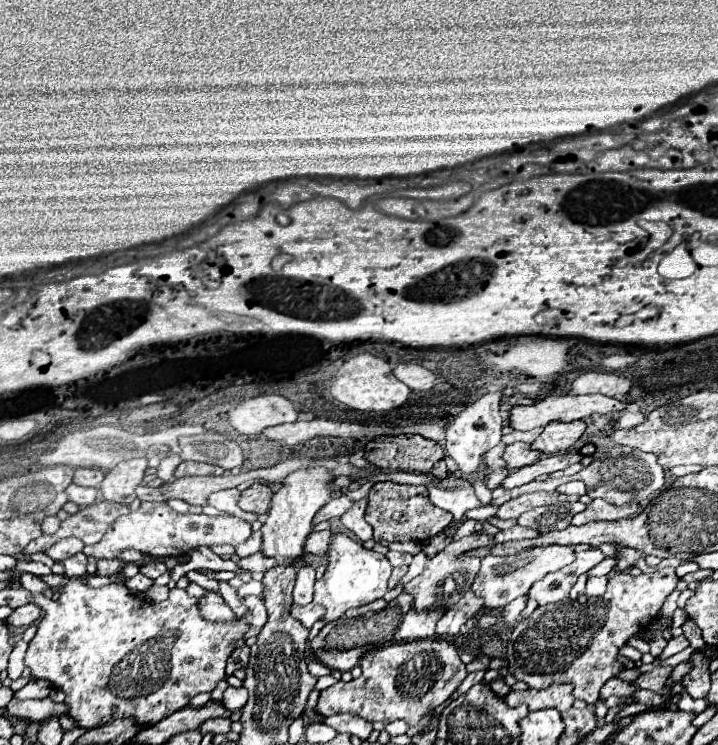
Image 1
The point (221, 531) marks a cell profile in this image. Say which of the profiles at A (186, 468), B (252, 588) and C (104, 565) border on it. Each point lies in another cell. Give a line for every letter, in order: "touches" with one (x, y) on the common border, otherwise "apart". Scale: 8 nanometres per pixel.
A: apart
B: apart
C: touches (108, 558)

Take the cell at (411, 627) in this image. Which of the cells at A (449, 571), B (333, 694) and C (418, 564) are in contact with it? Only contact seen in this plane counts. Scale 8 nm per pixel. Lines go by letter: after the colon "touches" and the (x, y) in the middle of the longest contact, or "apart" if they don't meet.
A: touches (429, 608)
B: touches (413, 640)
C: apart

